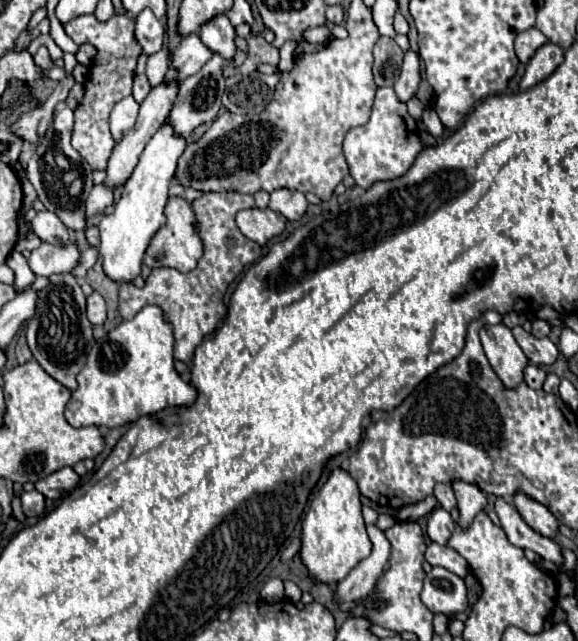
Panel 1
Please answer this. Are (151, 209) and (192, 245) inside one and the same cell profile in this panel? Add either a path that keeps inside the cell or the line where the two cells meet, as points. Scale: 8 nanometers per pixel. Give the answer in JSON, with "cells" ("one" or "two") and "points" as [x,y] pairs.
{"cells":"two","points":[[143,263],[144,254],[154,234],[157,234],[158,230],[166,224],[165,207],[169,199]]}

